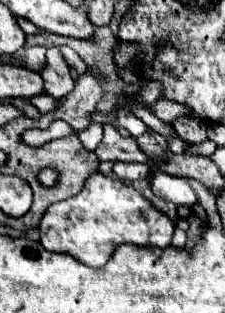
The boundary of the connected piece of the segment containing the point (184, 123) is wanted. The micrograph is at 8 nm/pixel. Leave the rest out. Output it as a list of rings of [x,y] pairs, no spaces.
[[[181,117],[175,123],[177,123],[175,131],[179,135],[183,135],[183,139],[191,139],[191,143],[201,143],[201,141],[207,139],[207,135],[205,135],[205,121]]]

